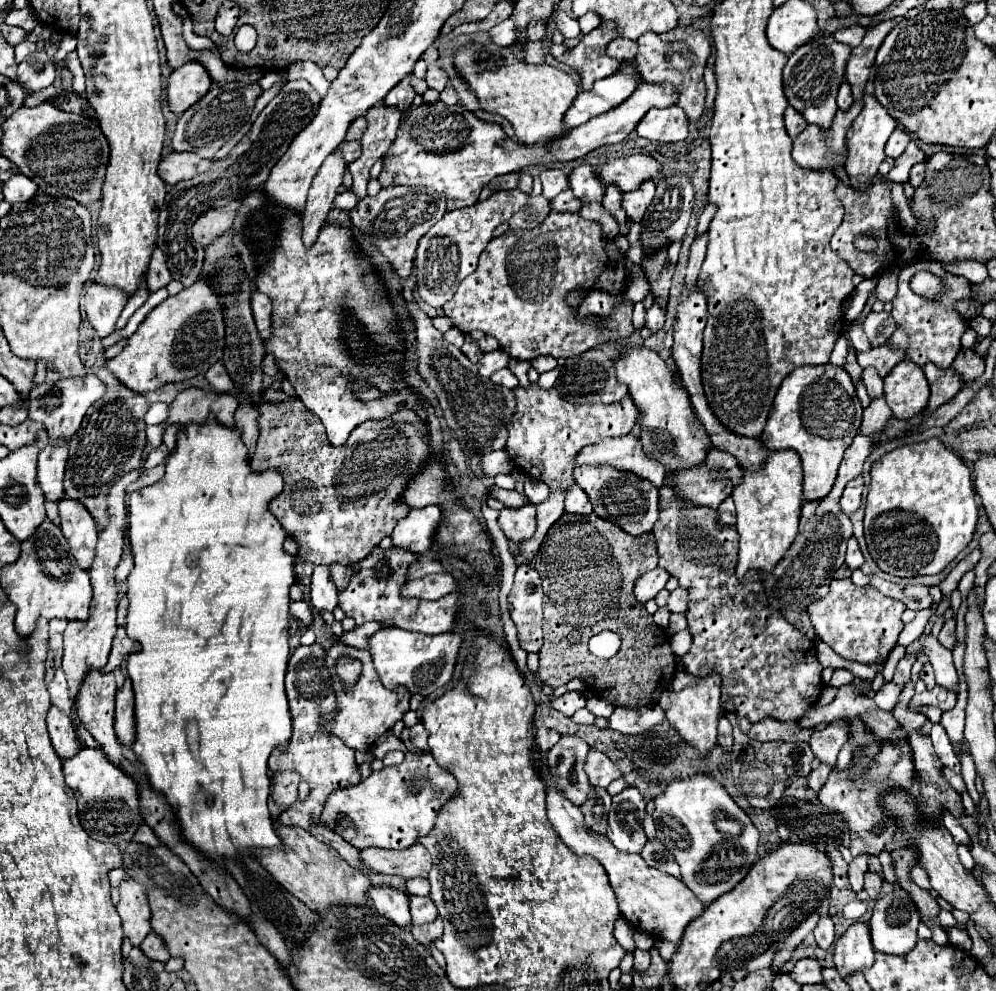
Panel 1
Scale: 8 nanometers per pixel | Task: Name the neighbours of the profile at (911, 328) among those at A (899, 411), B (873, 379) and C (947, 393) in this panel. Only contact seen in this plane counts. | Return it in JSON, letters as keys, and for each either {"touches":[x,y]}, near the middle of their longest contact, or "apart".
{"A":{"touches":[914,362]},"B":"apart","C":{"touches":[935,364]}}

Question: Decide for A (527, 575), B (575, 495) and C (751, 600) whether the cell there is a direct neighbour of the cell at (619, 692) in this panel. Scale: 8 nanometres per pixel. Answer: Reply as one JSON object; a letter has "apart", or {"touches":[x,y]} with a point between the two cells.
{"A":{"touches":[542,605]},"B":{"touches":[577,515]},"C":{"touches":[656,547]}}

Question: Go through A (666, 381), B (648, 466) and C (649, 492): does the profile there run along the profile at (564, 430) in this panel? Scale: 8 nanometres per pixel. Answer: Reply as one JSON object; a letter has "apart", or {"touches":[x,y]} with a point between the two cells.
{"A":{"touches":[635,405]},"B":{"touches":[598,443]},"C":{"touches":[573,475]}}

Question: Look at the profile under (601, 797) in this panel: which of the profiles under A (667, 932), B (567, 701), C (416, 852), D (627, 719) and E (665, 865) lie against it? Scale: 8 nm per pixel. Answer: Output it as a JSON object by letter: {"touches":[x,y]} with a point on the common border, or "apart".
{"A":{"touches":[587,824]},"B":"apart","C":"apart","D":"apart","E":"apart"}

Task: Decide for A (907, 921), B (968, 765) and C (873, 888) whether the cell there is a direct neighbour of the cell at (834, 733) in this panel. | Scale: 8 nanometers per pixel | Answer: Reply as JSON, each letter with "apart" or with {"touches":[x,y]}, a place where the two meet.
{"A":"apart","B":"apart","C":"apart"}

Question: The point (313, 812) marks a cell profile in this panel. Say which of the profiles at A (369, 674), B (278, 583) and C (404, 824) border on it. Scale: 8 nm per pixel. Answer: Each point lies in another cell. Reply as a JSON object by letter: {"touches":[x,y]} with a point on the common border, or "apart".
{"A":{"touches":[333,719]},"B":{"touches":[290,714]},"C":{"touches":[329,796]}}

